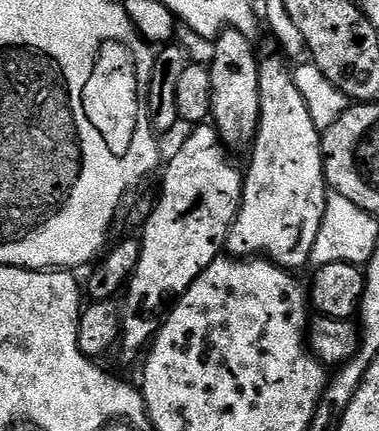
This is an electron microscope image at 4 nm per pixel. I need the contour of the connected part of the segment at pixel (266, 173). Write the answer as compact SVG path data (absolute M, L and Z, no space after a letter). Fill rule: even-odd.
M278 53L275 54L259 58L259 129L250 147L251 163L247 170L245 166L243 199L235 223L227 234L225 250L228 255L237 258L258 256L275 262L284 270L299 272L303 265L306 267L311 261L313 240L317 240L317 232L321 232L329 187L323 171L321 131L313 124L313 116L309 116L305 96L297 92L297 84L289 66L287 70L288 63Z

